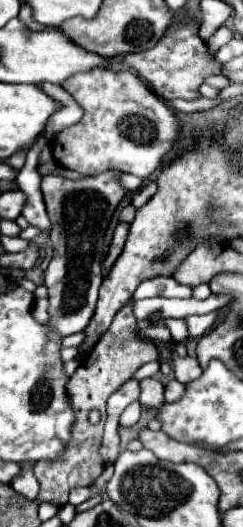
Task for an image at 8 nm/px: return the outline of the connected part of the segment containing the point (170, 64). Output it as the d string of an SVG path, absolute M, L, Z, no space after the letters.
M182 21L182 23L172 23L166 35L158 41L156 47L144 51L144 53L134 53L126 55L126 63L136 69L136 73L142 73L142 79L152 85L154 93L166 101L172 99L196 99L198 87L204 83L204 79L210 73L218 73L220 63L218 61L208 61L206 55L206 45L198 37L198 25L194 21Z

